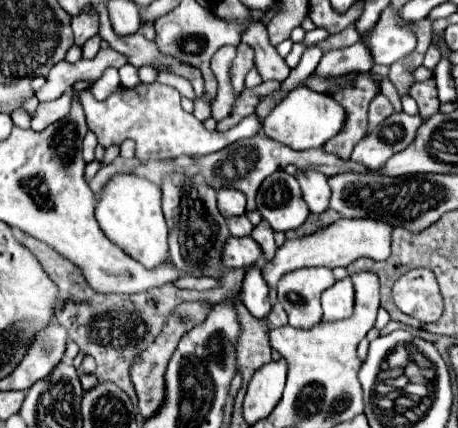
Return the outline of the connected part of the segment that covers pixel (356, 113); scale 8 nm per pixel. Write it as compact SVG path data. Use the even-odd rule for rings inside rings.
M369 72L369 76L361 74L351 86L345 86L341 92L333 94L333 98L345 108L347 120L343 124L343 130L323 146L327 152L333 152L341 158L349 158L353 146L365 136L367 108L369 108L369 102L377 96L377 86L381 86L381 80L383 80L383 76L375 72ZM369 76L373 76L377 84Z

